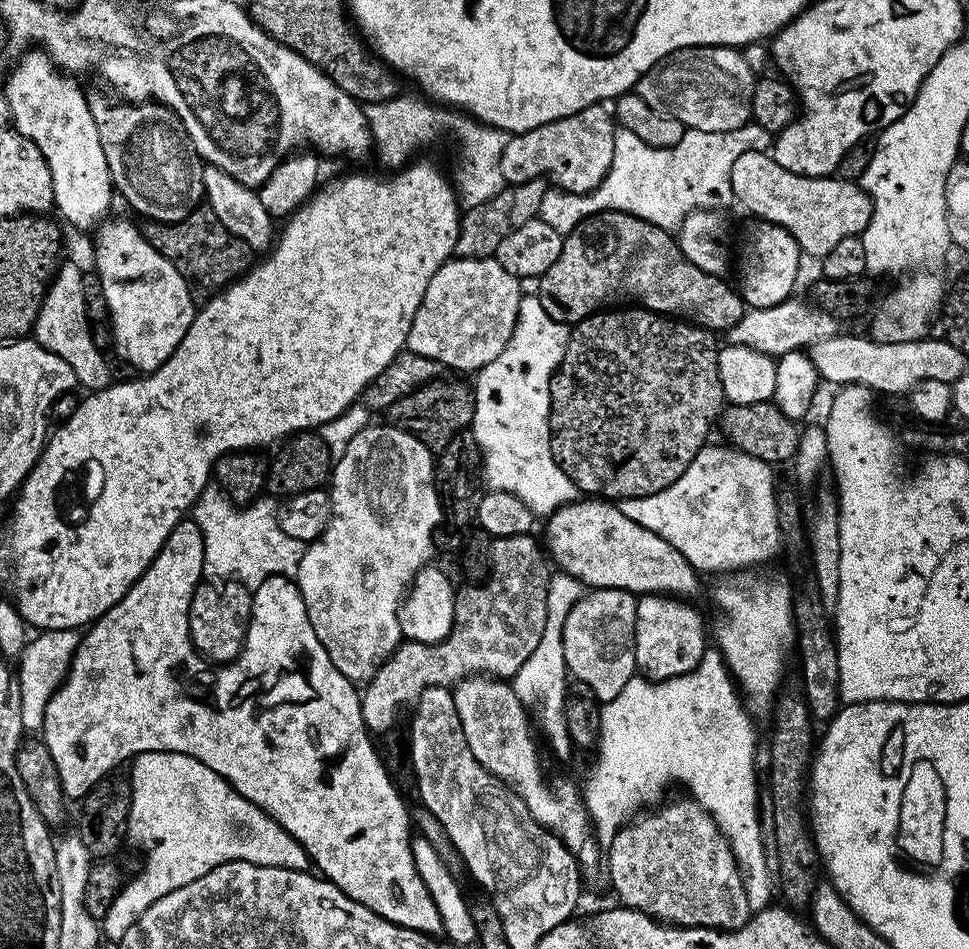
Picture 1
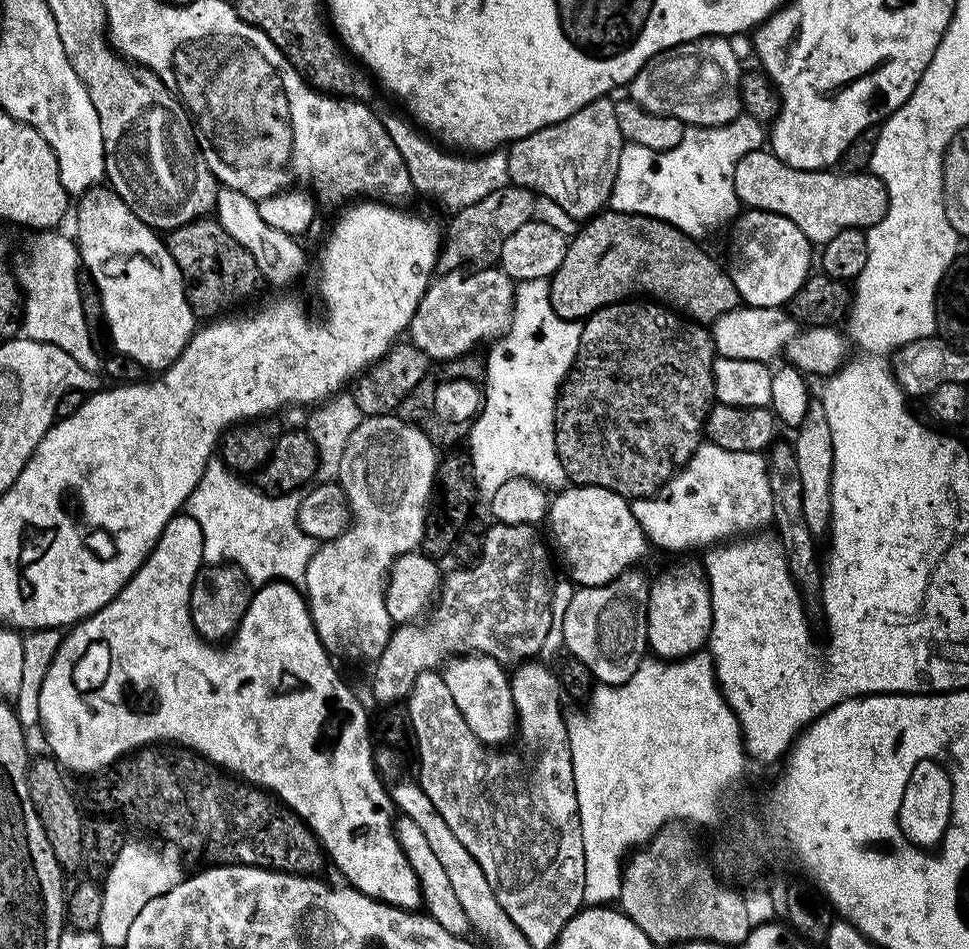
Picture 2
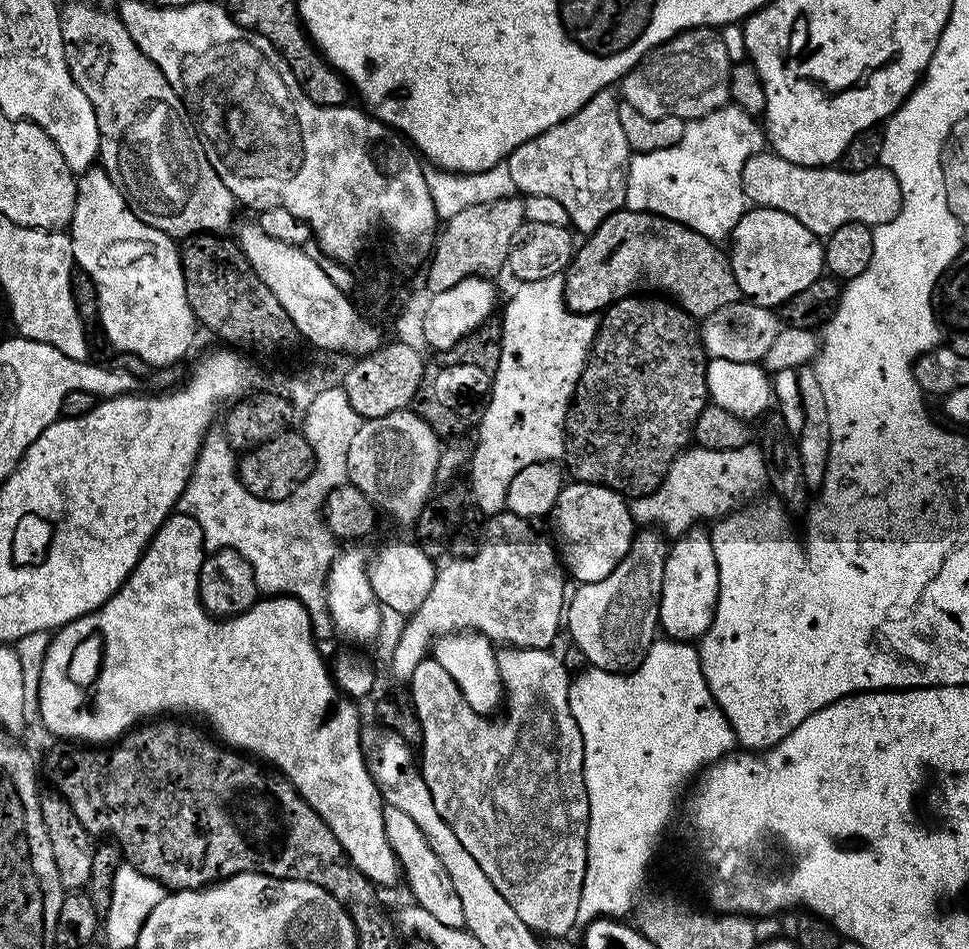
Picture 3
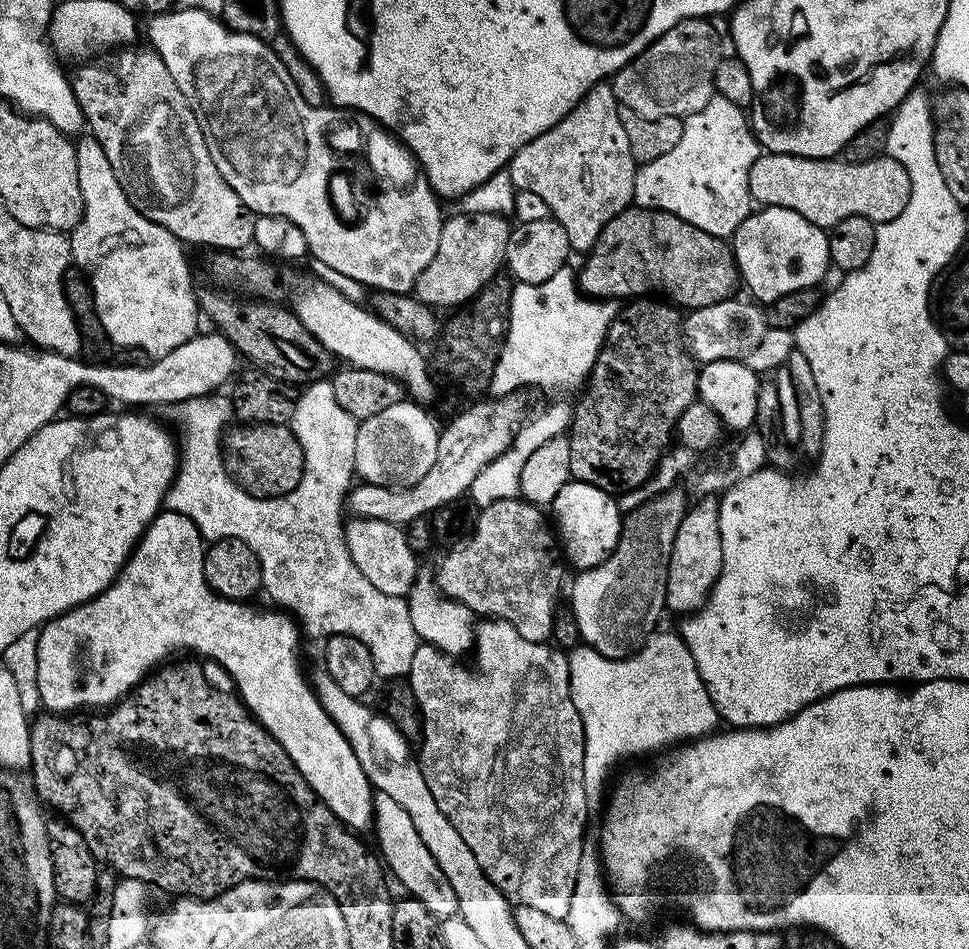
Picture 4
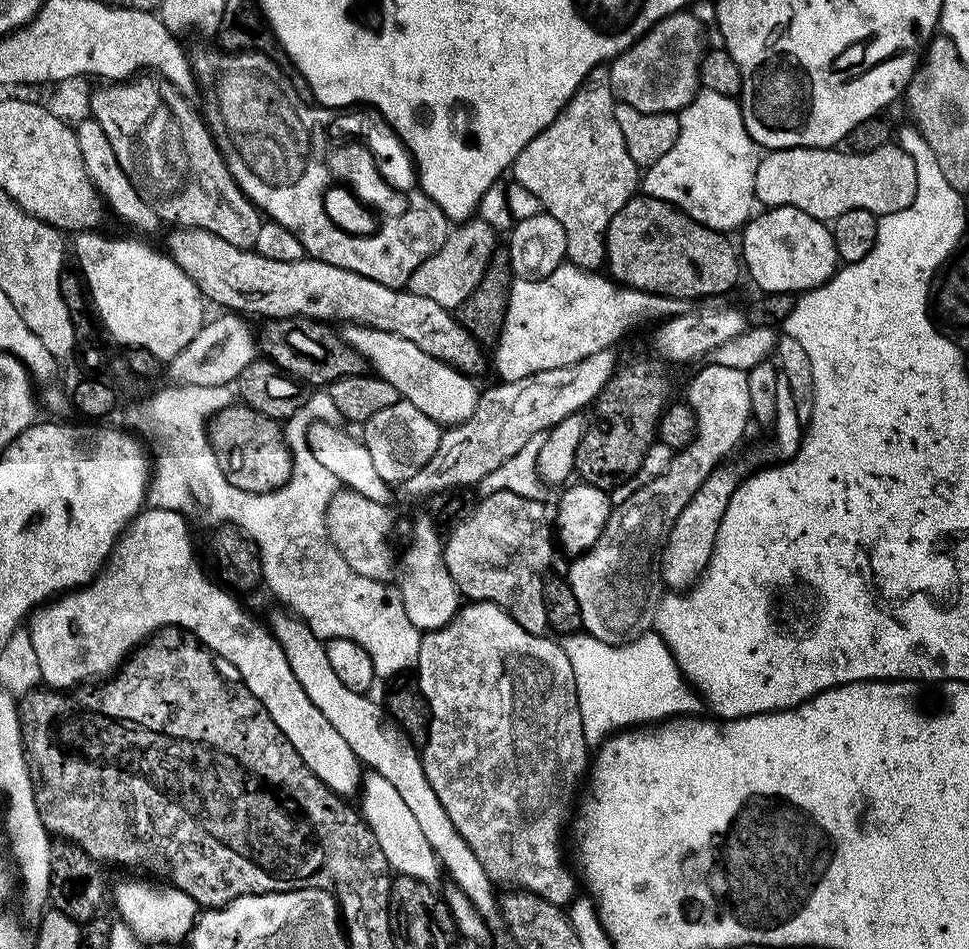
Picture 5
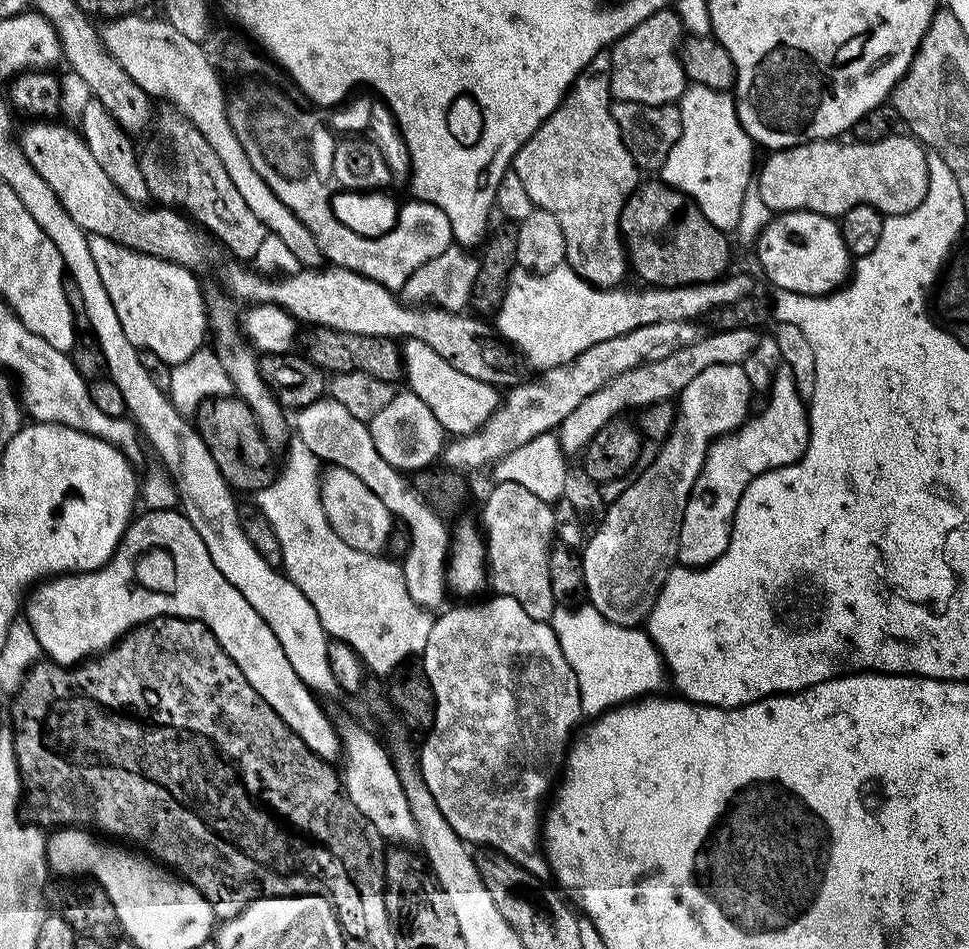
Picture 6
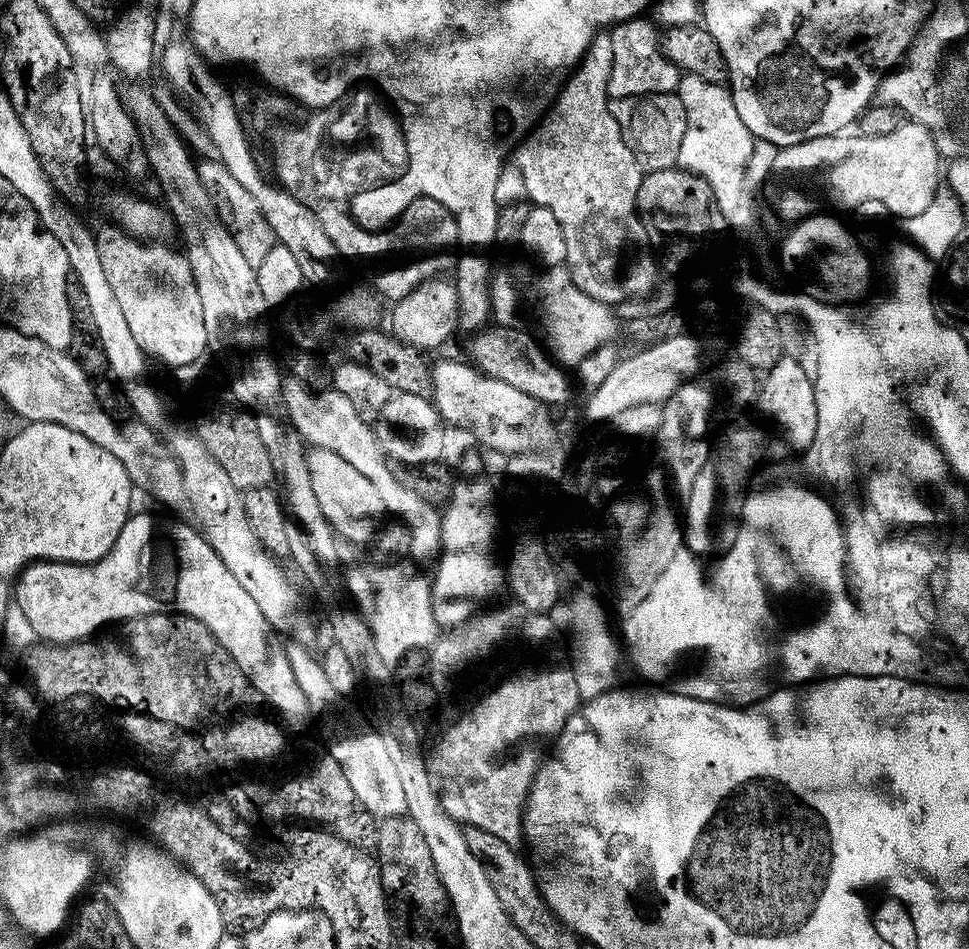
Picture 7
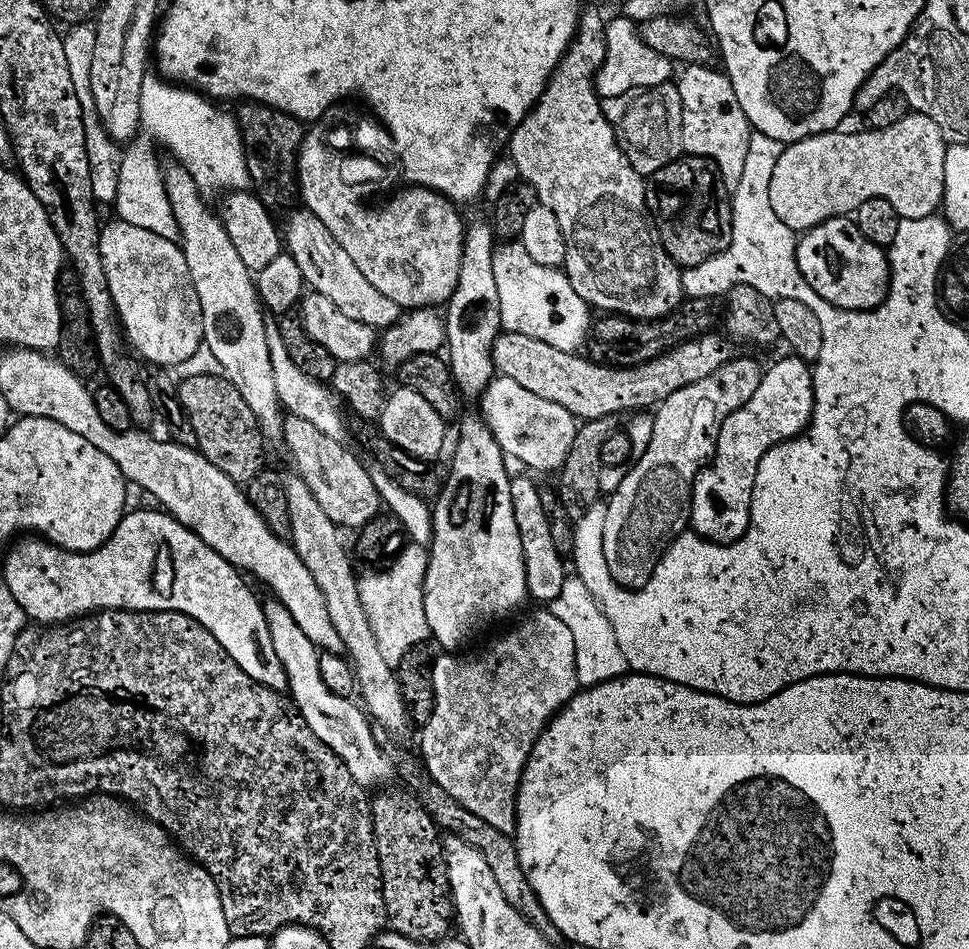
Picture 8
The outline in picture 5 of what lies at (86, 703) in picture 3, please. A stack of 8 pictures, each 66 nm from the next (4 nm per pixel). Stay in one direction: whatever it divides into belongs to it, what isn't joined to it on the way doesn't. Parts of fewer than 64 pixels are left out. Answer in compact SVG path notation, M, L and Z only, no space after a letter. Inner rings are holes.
M149 507L124 529L106 567L95 579L31 613L30 631L34 650L38 653L41 681L54 690L72 690L83 685L80 683L91 676L103 677L119 669L141 641L165 626L194 630L196 639L235 669L254 698L266 706L278 730L286 734L290 746L302 754L302 762L314 770L316 777L339 796L355 797L362 784L362 765L354 750L350 750L350 746L346 746L346 738L342 738L342 734L338 734L338 730L322 718L322 710L306 698L306 690L298 686L298 678L294 678L290 662L286 662L286 654L271 631L265 625L263 628L250 613L244 612L243 606L226 589L212 584L211 578L200 569L196 548L192 545L192 532L184 520L187 519L174 510Z

